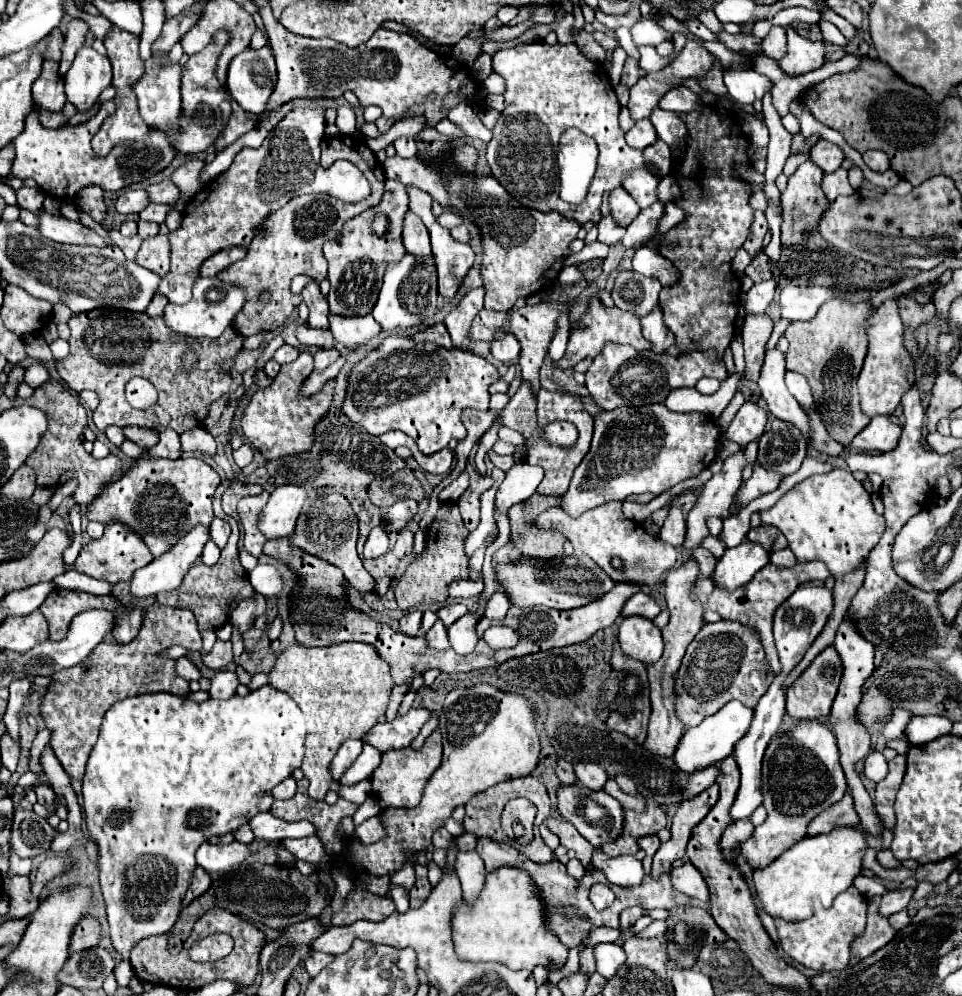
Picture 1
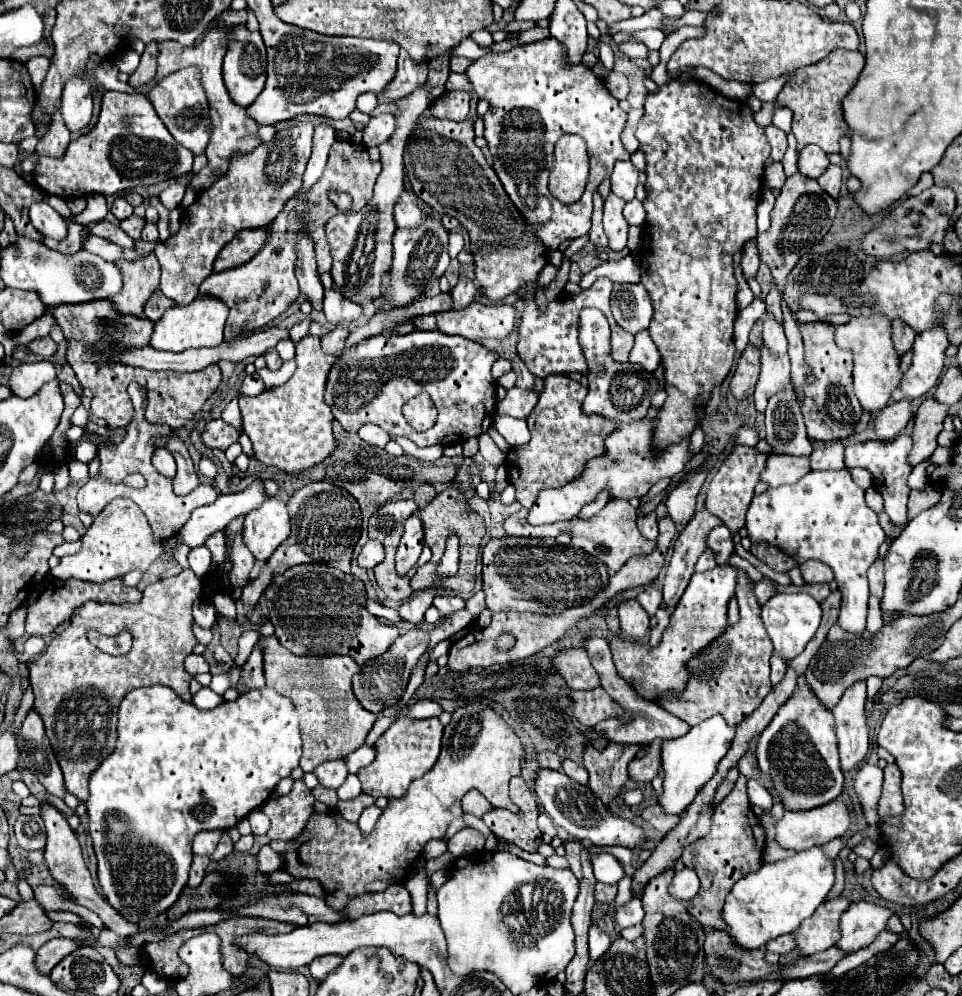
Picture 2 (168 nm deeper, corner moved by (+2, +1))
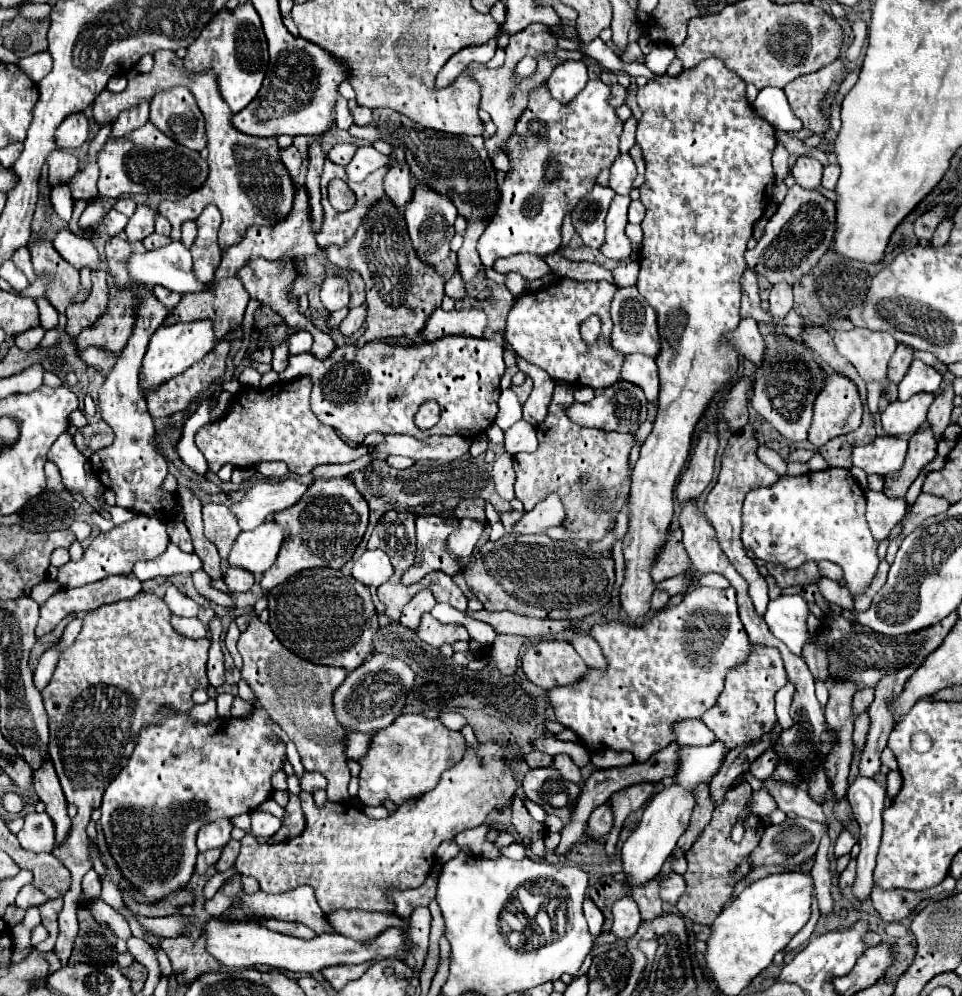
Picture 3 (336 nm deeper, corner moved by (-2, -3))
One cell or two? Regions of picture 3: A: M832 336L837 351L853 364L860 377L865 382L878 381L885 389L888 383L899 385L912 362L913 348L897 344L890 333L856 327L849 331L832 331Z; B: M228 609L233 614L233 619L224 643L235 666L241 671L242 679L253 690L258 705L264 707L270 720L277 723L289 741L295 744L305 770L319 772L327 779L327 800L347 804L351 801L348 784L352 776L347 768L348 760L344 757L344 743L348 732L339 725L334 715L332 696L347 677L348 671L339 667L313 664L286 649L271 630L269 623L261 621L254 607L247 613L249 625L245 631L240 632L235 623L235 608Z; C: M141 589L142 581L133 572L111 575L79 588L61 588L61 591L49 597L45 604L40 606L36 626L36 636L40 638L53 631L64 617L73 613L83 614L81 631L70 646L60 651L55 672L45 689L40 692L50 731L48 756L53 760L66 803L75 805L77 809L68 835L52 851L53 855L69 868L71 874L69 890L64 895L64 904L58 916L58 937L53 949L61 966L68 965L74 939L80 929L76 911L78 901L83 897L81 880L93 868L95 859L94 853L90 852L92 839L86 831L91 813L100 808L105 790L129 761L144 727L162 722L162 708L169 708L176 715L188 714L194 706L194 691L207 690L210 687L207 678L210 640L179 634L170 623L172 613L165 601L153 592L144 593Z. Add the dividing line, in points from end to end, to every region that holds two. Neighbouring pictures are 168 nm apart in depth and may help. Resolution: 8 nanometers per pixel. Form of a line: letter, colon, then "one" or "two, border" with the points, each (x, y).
A: two, border (898, 344), (887, 364), (885, 379), (888, 382)
B: two, border (242, 632), (236, 643), (242, 659), (241, 670)
C: two, border (141, 591), (133, 598), (103, 603), (96, 608), (82, 613)

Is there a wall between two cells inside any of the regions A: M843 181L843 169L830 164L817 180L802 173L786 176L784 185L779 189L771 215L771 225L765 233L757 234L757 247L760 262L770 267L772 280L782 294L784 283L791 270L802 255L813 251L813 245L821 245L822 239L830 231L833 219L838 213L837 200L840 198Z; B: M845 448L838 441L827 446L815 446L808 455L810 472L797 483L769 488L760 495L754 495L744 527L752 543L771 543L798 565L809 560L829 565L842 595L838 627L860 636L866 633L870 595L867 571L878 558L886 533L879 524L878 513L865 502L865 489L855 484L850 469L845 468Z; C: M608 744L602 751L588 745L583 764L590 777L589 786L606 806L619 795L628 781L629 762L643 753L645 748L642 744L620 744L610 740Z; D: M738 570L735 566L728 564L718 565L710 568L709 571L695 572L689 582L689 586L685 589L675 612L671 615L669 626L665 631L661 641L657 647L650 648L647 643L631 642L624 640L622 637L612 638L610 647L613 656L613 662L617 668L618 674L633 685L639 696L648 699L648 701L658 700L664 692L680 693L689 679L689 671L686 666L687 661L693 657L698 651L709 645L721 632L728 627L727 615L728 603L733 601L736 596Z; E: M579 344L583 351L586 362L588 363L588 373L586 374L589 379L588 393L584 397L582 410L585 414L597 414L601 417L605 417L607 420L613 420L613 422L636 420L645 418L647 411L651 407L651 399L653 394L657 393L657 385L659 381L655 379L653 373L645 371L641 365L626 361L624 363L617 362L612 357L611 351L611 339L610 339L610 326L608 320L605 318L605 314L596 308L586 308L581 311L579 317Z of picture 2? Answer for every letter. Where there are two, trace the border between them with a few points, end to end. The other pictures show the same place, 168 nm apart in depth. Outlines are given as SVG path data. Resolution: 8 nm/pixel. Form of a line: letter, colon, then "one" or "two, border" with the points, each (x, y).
A: two, border (817, 180), (820, 188), (836, 200)
B: two, border (844, 468), (827, 470), (810, 470)
C: one
D: one
E: one

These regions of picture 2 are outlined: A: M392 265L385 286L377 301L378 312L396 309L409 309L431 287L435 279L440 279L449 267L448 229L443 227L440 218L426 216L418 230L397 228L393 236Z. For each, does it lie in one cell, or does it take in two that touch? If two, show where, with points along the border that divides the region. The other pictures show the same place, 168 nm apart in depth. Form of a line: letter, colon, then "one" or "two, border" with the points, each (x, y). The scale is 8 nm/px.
A: one

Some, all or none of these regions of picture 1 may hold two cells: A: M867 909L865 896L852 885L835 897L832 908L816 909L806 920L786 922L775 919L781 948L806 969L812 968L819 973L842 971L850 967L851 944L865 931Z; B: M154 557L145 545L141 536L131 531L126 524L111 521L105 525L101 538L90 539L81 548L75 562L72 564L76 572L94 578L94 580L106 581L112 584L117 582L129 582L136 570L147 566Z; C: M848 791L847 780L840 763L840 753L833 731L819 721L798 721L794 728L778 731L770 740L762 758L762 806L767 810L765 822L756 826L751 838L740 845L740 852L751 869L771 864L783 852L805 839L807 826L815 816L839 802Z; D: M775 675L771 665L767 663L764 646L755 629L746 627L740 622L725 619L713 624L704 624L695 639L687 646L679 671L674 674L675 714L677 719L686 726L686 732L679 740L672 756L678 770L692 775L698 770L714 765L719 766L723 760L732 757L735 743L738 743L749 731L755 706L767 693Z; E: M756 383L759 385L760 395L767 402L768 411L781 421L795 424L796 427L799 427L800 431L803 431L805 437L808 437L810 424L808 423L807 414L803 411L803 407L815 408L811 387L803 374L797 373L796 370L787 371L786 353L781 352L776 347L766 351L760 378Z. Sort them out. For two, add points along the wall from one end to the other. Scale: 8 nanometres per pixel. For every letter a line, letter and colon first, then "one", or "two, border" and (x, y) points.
A: one
B: one
C: one
D: two, border (753, 709), (738, 699), (730, 699), (715, 713), (686, 729)
E: two, border (787, 371), (784, 374), (784, 385), (802, 407)

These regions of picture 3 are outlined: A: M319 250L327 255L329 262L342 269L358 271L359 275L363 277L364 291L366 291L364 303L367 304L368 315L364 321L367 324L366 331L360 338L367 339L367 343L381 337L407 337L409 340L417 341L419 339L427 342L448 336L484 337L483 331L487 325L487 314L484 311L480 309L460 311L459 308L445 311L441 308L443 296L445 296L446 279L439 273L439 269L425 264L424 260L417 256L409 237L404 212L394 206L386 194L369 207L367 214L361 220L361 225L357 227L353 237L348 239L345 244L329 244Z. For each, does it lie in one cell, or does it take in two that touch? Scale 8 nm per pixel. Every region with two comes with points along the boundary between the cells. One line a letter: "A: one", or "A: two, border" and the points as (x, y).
A: two, border (440, 308), (437, 307), (428, 316), (418, 332), (418, 338)

